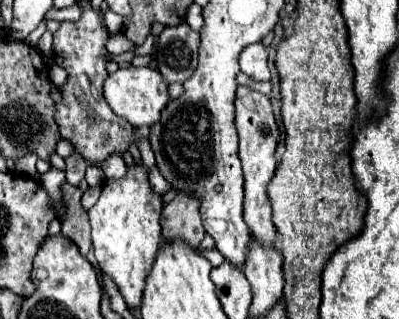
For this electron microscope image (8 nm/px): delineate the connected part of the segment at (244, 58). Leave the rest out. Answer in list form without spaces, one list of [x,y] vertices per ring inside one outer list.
[[[252,43],[240,53],[240,69],[256,81],[270,81],[270,69],[266,65],[268,53],[262,43]]]

